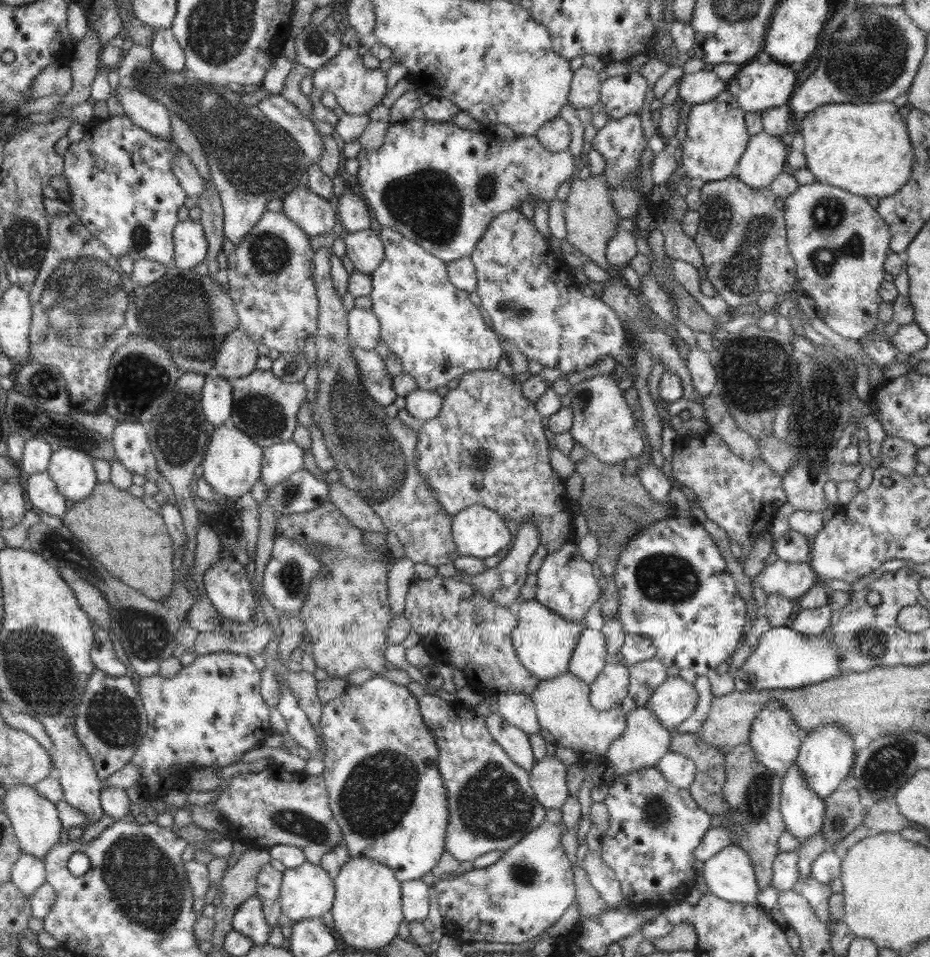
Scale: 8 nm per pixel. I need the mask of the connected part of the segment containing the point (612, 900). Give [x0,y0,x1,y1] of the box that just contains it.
[580,851,626,909]

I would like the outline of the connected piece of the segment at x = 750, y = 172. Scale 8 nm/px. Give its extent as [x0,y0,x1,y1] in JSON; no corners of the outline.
[737,130,788,188]

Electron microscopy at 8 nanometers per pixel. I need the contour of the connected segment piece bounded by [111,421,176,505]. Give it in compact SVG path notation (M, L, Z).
M117 421L111 442L117 459L133 475L145 476L147 480L156 483L159 490L167 494L168 503L176 505L172 485L157 469L156 459L152 454L143 423Z

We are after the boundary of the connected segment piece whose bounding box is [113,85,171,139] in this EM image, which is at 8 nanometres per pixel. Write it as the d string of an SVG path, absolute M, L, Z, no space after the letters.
M118 85L113 93L117 94L125 115L136 126L155 137L170 138L171 112L159 100L124 85Z

